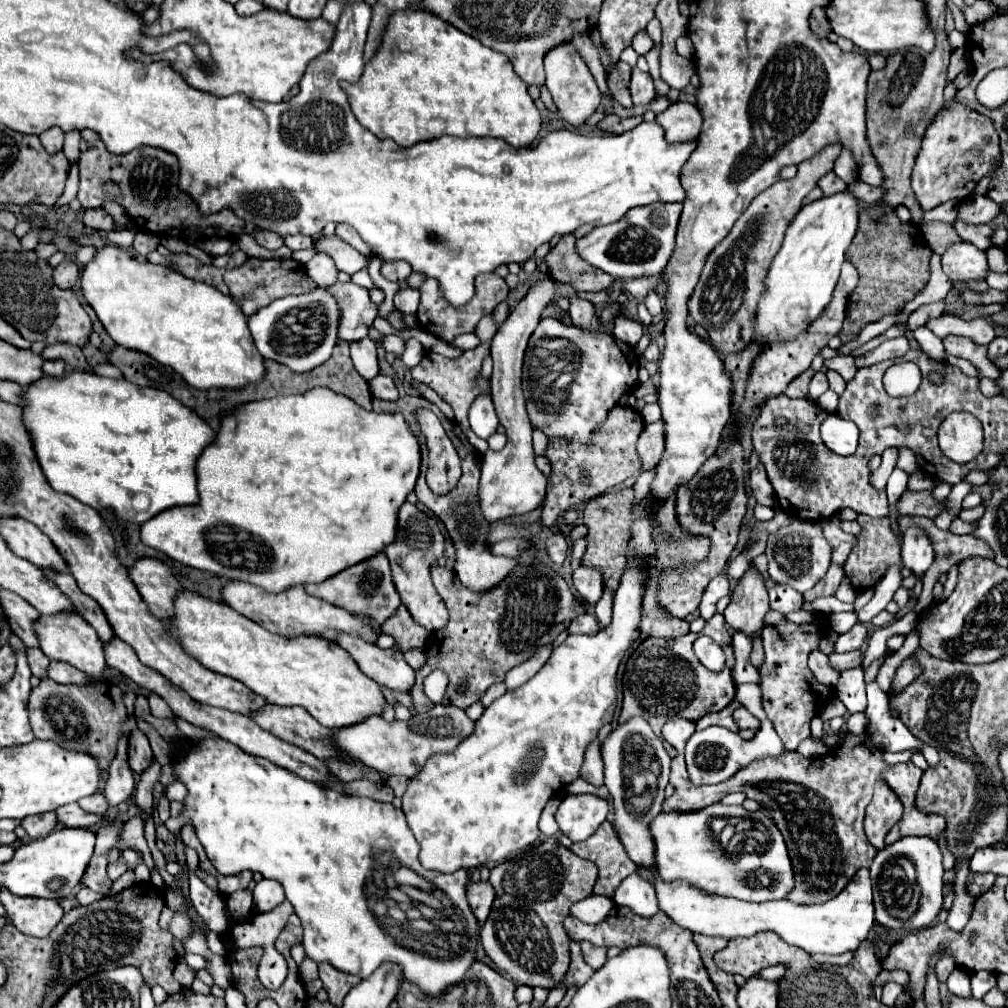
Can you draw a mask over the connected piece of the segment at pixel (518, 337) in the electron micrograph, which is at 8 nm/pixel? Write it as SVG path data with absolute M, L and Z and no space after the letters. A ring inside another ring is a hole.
M551 277L539 279L533 287L529 287L527 295L517 303L517 307L511 311L509 319L501 329L497 329L493 341L491 341L491 357L493 357L493 375L491 375L491 395L495 403L495 411L499 417L499 423L505 427L507 433L507 445L503 451L485 451L481 461L481 481L479 481L479 509L485 521L493 523L509 515L523 515L539 507L547 479L543 473L535 467L535 453L531 447L531 421L525 409L525 397L521 391L521 371L523 371L523 355L527 349L527 341L531 333L535 331L537 323L541 321L541 315L547 305L551 305L557 297L559 283Z

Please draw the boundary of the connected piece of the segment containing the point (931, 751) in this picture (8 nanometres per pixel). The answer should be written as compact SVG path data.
M877 683L867 685L867 733L875 747L883 751L907 751L918 749L923 753L929 767L936 767L939 763L938 751L916 737L895 719L889 711L889 695L877 687Z

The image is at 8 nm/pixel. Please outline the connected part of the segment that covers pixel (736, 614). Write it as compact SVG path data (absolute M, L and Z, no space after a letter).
M749 563L749 569L731 591L731 603L725 609L725 621L735 631L755 635L763 627L765 613L769 611L769 597L763 575Z

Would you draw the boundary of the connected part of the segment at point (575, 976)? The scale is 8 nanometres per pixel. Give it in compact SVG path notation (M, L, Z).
M570 942L570 954L571 962L569 965L569 971L565 975L565 983L571 987L571 985L583 985L587 983L587 979L593 975L593 969L585 963L581 951L581 947L578 942Z

